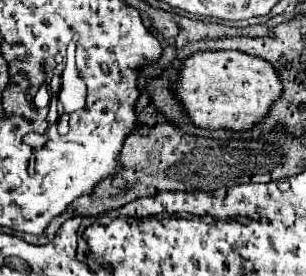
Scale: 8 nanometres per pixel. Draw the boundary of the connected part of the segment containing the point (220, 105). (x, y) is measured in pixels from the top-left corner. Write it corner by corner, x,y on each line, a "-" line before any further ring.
199,50
199,52
191,54
181,64
179,76
173,84
175,98
181,102
187,118
195,126
207,128
207,130
227,128
233,132
251,130
255,124
259,124
269,114
269,106
281,98
281,92
283,92
283,84
281,84
279,72
267,60
263,60
259,56
245,54
245,52
237,52
237,50
217,50
217,52

